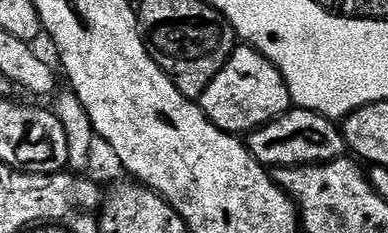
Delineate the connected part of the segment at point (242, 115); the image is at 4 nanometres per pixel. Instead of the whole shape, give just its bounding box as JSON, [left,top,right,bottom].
[201,43,292,135]

